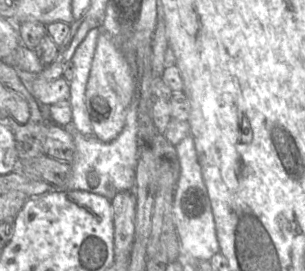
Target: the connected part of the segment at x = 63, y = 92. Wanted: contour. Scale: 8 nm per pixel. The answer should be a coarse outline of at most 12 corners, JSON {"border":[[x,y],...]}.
{"border":[[16,68],[29,93],[42,105],[69,100],[63,77],[46,81]]}

